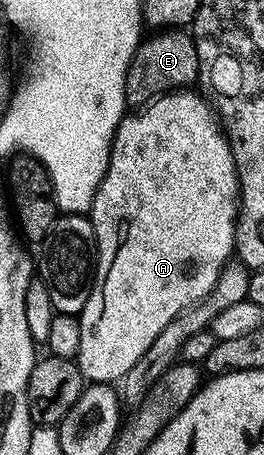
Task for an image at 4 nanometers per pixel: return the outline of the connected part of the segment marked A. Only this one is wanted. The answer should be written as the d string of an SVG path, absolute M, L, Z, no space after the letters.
M173 90L165 92L163 96L145 103L141 112L125 115L112 132L112 152L108 155L108 169L100 179L99 186L92 196L90 219L96 235L96 280L92 284L92 293L86 306L78 313L82 326L82 346L76 355L75 362L79 366L85 381L94 384L112 384L124 379L134 362L150 350L150 342L162 334L166 322L173 320L180 312L193 307L203 300L206 294L218 282L218 274L224 265L233 259L236 247L236 217L238 215L238 185L236 182L236 163L232 157L232 148L228 145L228 138L213 105L208 104L199 96L196 90Z

